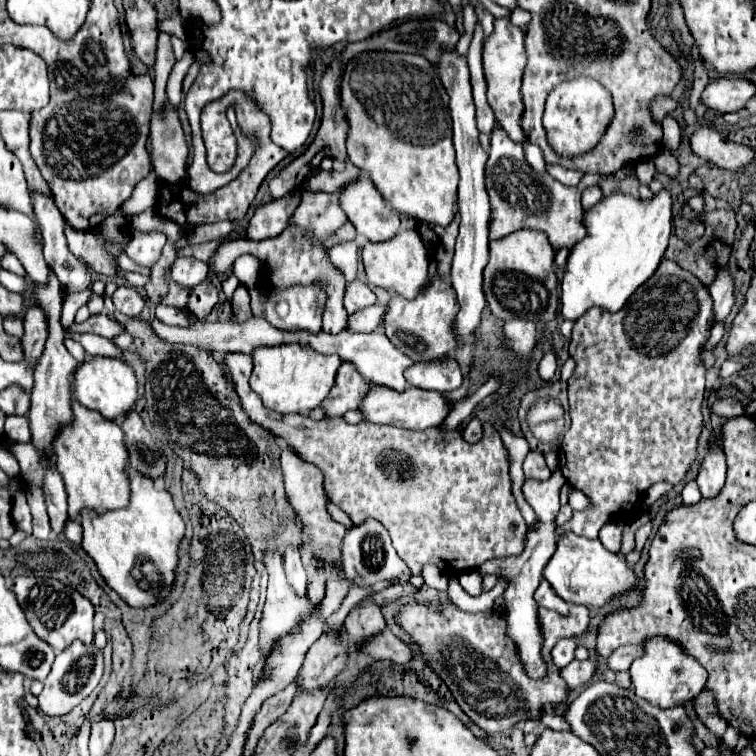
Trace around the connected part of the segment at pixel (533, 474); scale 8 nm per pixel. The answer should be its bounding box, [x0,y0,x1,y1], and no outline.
[524,452,552,480]

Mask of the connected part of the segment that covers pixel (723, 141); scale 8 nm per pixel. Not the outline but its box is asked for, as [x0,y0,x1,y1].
[690,126,752,172]

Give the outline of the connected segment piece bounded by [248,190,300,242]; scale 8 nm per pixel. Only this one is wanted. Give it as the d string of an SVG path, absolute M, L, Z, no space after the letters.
M296 190L296 194L292 192L284 198L258 206L250 220L250 226L248 226L248 240L260 242L260 240L278 236L286 228L288 218L296 210L298 202L300 202L300 192Z

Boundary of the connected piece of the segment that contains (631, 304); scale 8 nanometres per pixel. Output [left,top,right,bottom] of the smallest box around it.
[556,258,712,538]

